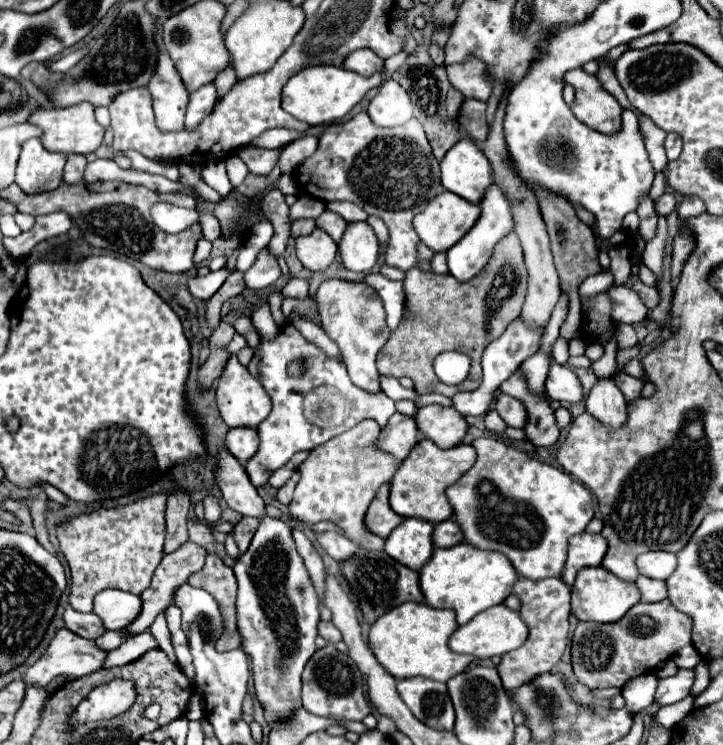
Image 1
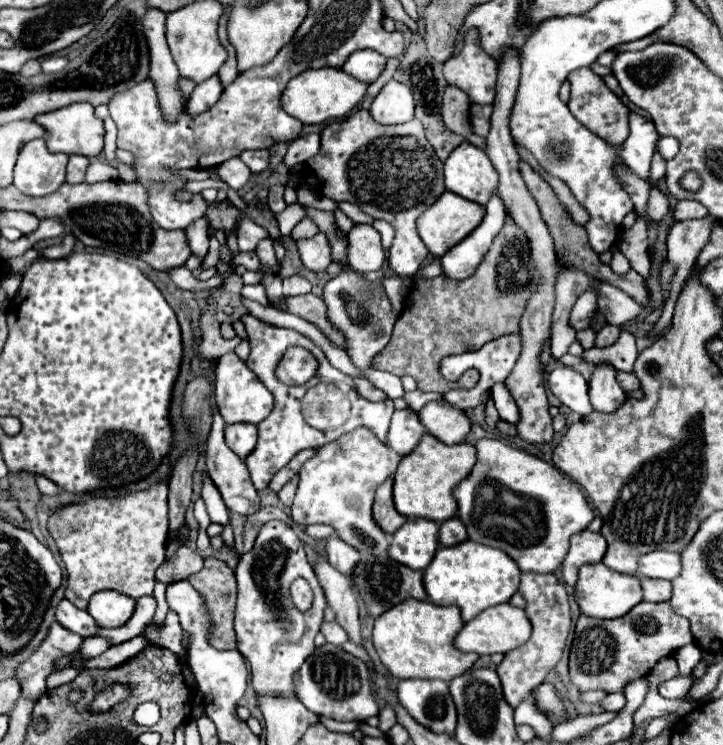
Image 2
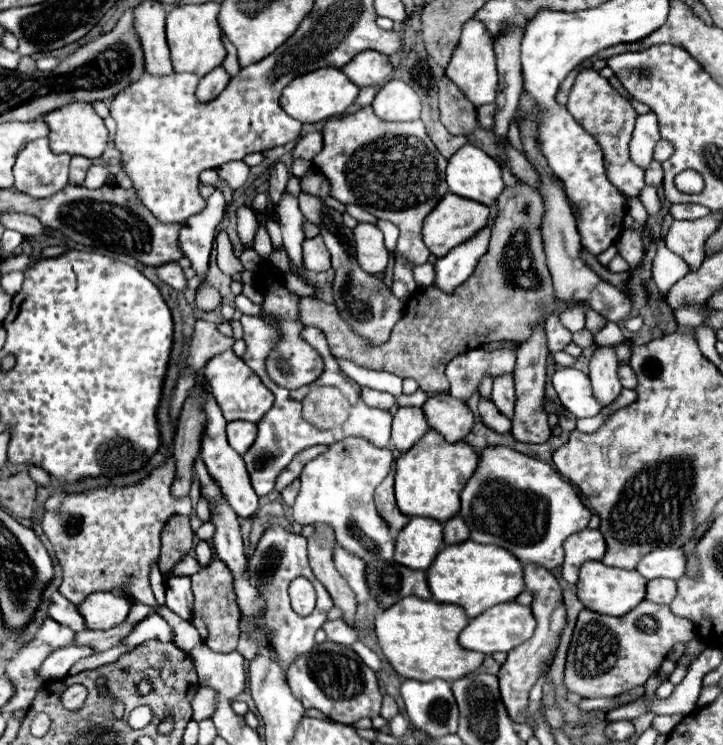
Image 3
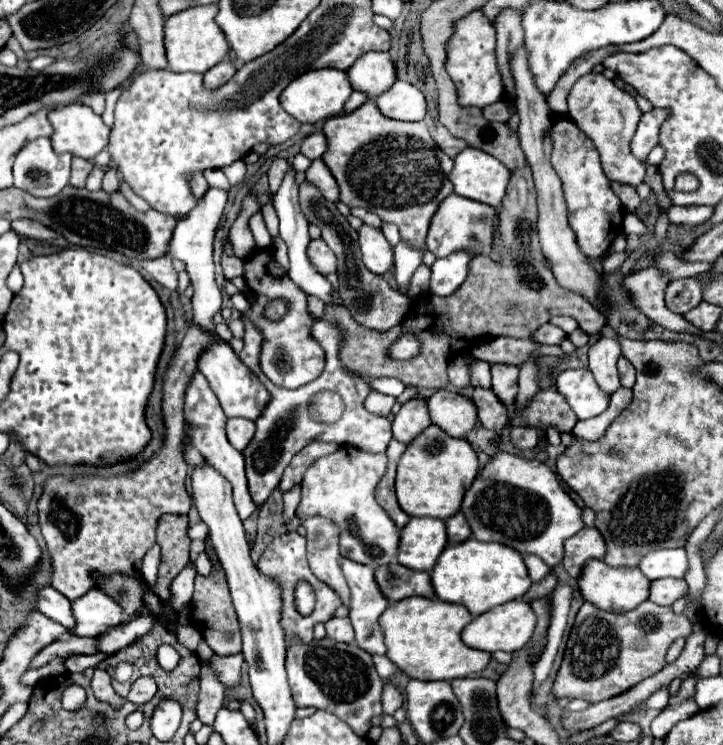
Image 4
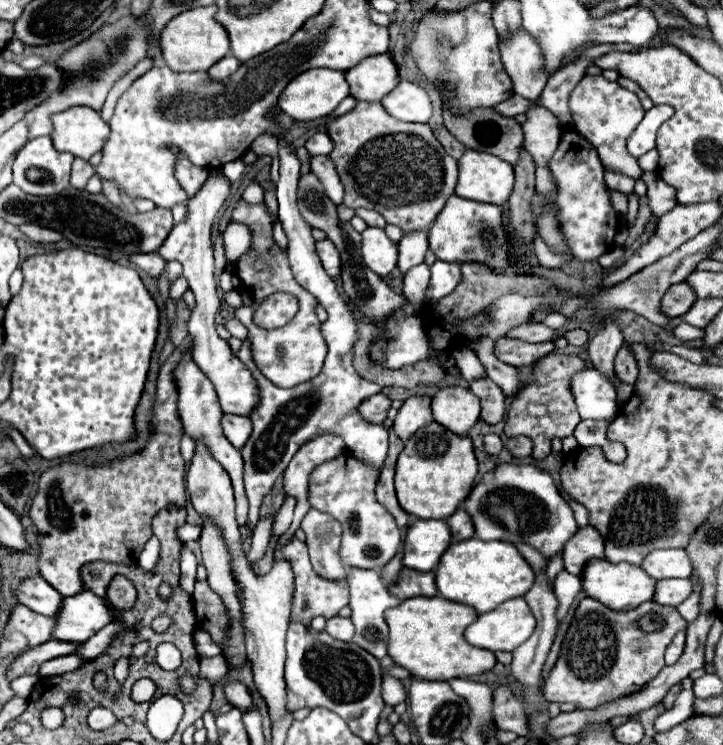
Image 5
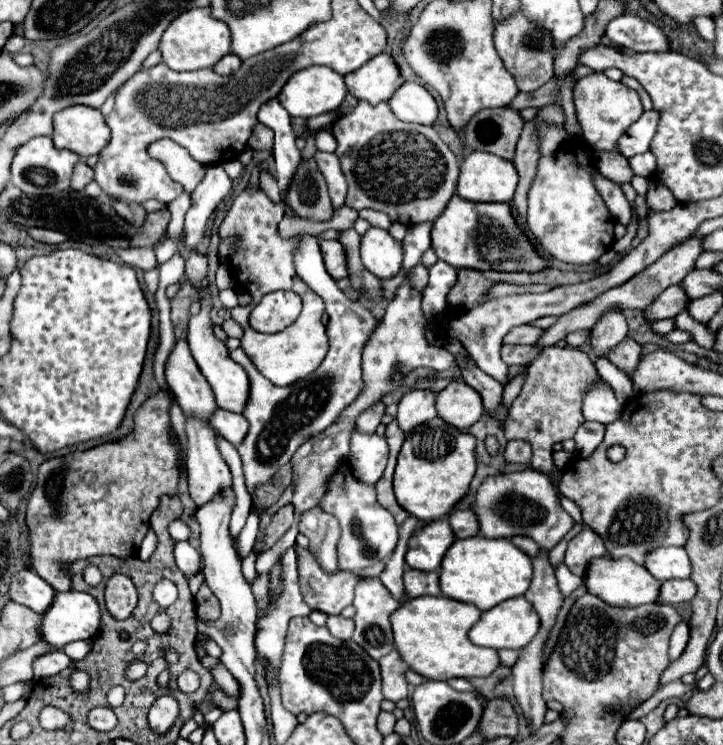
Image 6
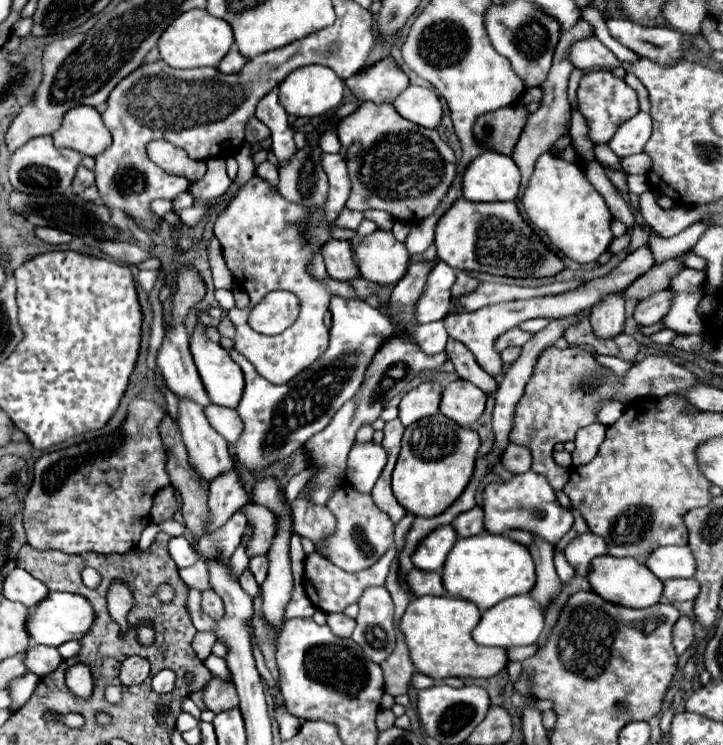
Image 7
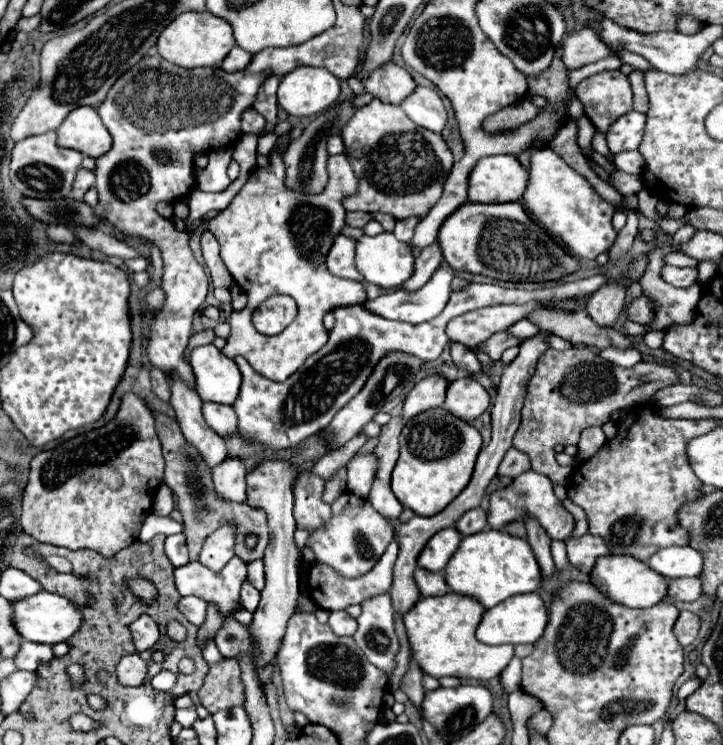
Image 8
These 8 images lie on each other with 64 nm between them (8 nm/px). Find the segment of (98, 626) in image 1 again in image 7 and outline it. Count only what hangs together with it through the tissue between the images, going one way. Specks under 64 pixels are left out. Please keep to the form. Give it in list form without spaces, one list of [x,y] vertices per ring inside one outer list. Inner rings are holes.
[[[14,568],[4,582],[4,596],[8,600],[14,602],[22,602],[28,608],[34,608],[36,604],[40,604],[46,596],[50,594],[48,586],[44,582],[40,582],[38,578],[34,578],[32,574],[28,574],[22,568]]]

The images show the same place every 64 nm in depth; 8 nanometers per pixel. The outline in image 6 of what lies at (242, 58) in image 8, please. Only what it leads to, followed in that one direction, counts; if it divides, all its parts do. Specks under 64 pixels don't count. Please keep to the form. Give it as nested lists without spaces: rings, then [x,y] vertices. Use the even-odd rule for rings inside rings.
[[[226,54],[212,70],[214,72],[218,72],[218,74],[232,74],[232,72],[236,72],[238,68],[240,68],[240,64],[242,64],[242,60],[238,58],[238,56],[234,56],[234,54]]]

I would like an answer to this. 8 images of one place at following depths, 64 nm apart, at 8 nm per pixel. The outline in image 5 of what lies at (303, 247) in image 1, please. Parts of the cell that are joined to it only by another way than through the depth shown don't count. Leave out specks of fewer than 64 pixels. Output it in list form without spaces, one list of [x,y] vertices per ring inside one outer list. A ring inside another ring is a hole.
[[[330,240],[316,242],[316,252],[320,256],[320,262],[322,262],[326,274],[338,276],[340,274],[340,254],[336,254],[336,248],[332,248],[332,242]]]

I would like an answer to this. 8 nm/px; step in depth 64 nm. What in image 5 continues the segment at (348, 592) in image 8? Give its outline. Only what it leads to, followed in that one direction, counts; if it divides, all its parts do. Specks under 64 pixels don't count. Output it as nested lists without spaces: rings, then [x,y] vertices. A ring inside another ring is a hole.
[[[292,538],[288,544],[282,544],[274,552],[274,562],[280,562],[280,560],[288,560],[290,562],[292,572],[294,572],[294,584],[296,584],[296,590],[294,590],[294,596],[292,596],[290,622],[298,622],[302,626],[310,626],[312,618],[316,618],[316,616],[332,618],[332,616],[338,614],[340,608],[344,608],[348,604],[348,582],[330,582],[330,580],[324,580],[324,578],[316,576],[316,572],[310,566],[310,560],[308,560],[306,544],[302,540]],[[304,602],[308,602],[308,608],[302,606]]]

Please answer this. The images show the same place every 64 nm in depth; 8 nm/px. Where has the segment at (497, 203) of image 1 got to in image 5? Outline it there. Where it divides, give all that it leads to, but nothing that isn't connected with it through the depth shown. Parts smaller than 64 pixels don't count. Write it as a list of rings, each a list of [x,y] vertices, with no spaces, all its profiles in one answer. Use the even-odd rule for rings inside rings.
[[[436,260],[432,264],[432,278],[430,278],[430,286],[428,286],[428,296],[426,296],[426,304],[436,304],[436,300],[448,296],[458,282],[462,280],[462,272],[460,272],[460,262],[444,262],[444,260]]]

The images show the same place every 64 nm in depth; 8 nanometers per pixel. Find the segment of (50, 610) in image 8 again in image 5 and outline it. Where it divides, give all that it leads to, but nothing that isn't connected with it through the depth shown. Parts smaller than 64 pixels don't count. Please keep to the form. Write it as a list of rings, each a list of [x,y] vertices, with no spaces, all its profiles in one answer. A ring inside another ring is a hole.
[[[84,590],[80,596],[64,598],[64,612],[60,612],[56,618],[58,626],[54,638],[68,642],[86,642],[116,618],[116,610],[108,604],[106,598]]]

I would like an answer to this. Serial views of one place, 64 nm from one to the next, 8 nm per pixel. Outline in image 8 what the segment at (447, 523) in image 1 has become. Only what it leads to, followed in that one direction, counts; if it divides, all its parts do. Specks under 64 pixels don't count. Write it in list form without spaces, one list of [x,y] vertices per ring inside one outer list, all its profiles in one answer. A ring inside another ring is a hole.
[[[472,508],[468,510],[458,522],[456,522],[456,530],[462,534],[462,536],[470,536],[470,534],[476,534],[476,532],[482,532],[488,528],[488,522],[486,522],[486,512],[482,508]]]

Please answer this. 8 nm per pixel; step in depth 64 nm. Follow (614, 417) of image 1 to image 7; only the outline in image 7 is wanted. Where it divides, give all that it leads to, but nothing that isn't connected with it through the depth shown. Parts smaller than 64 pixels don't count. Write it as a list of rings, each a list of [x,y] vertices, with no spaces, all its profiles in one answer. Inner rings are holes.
[[[618,294],[604,296],[590,310],[590,324],[598,340],[610,340],[624,334],[624,300]]]

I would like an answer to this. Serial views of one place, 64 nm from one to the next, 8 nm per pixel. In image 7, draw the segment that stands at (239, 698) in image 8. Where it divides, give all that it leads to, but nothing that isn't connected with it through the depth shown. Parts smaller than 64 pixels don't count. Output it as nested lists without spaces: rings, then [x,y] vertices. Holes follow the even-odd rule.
[[[212,678],[202,694],[204,694],[206,706],[216,714],[222,710],[232,710],[238,706],[236,688],[232,682],[220,682],[220,680]]]

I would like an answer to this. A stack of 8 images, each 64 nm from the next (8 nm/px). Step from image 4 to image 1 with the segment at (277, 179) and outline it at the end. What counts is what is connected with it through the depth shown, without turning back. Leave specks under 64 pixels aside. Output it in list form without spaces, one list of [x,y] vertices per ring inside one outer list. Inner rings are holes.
[[[270,190],[264,198],[262,198],[262,210],[266,220],[272,222],[274,226],[274,236],[268,244],[268,252],[274,258],[280,258],[286,250],[286,242],[290,238],[290,208],[284,202],[284,194],[280,190]]]

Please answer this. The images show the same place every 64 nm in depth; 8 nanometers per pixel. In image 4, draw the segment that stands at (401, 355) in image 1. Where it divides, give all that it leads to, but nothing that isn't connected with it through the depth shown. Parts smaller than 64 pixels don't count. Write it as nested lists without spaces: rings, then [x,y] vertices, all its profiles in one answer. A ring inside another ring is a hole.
[[[524,166],[510,176],[506,196],[498,208],[498,228],[494,236],[496,256],[474,256],[472,268],[464,284],[452,296],[428,294],[412,302],[404,324],[384,332],[368,332],[360,328],[348,316],[348,310],[340,304],[326,304],[322,320],[334,322],[342,332],[340,360],[346,368],[366,376],[392,376],[404,384],[414,384],[420,390],[440,390],[448,386],[446,368],[452,356],[466,350],[480,338],[526,338],[554,316],[572,316],[580,322],[580,328],[596,336],[606,326],[604,314],[600,314],[582,296],[560,288],[552,276],[552,270],[544,262],[544,254],[538,242],[538,204],[532,182],[532,172]],[[404,334],[414,334],[420,342],[420,352],[410,360],[394,360],[390,346]]]

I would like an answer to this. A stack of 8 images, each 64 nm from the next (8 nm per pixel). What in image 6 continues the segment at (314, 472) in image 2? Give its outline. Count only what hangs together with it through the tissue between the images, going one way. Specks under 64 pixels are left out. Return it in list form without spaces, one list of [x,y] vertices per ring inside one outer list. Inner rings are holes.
[[[344,462],[336,472],[330,474],[326,494],[322,496],[318,506],[324,512],[336,516],[340,522],[342,536],[338,544],[338,564],[342,570],[348,572],[364,570],[376,562],[386,560],[394,552],[398,544],[398,526],[394,518],[390,516],[390,512],[386,512],[386,508],[378,504],[374,486],[358,480],[350,470],[348,462]]]

